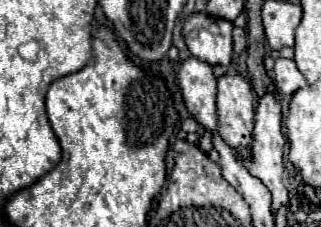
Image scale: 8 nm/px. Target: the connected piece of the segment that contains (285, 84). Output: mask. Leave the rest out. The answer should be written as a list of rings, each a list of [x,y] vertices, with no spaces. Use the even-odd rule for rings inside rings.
[[[277,58],[275,60],[275,68],[273,68],[273,78],[275,78],[275,86],[283,96],[293,96],[297,90],[305,88],[305,78],[299,72],[297,64],[293,60],[287,58]]]

